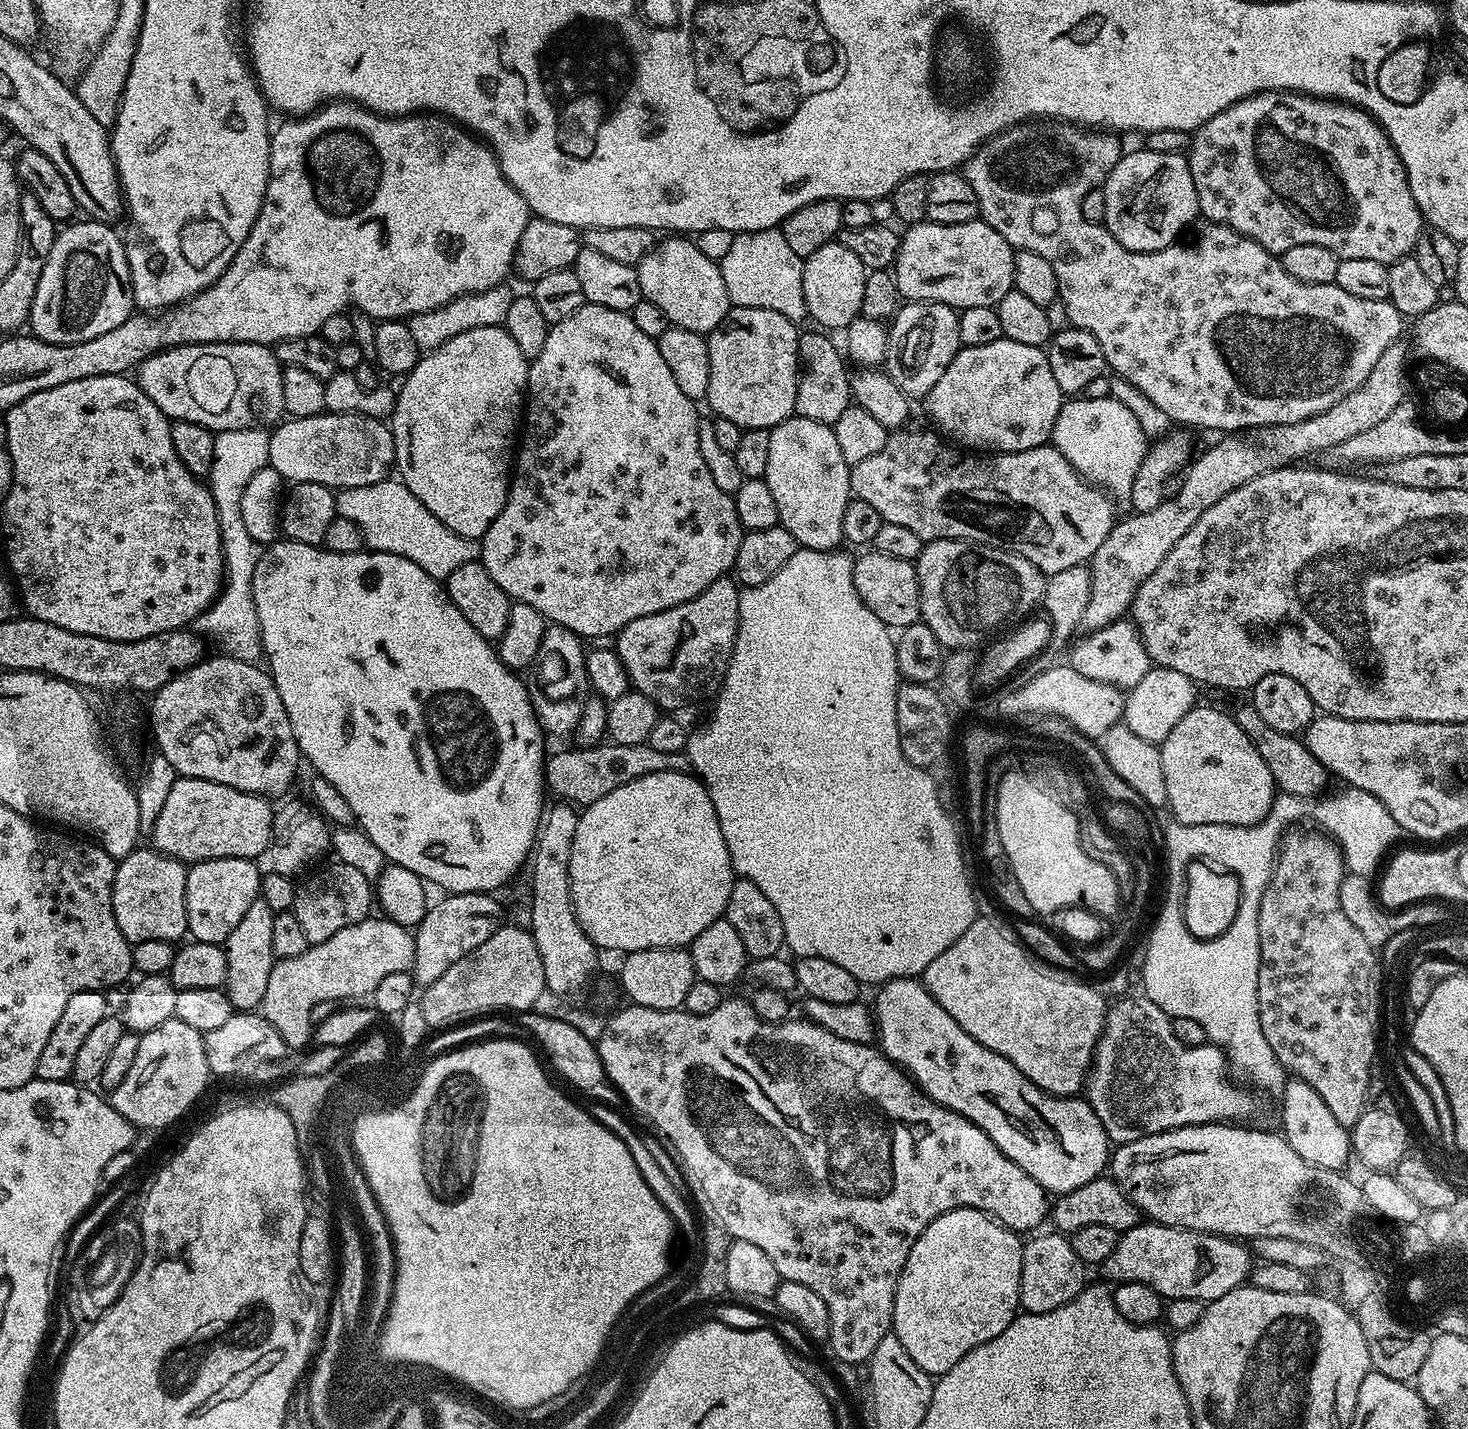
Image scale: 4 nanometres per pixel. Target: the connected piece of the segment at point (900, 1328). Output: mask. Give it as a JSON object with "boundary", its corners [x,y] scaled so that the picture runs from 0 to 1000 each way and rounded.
{"boundary":[[[663,845],[647,847],[642,850],[642,852],[636,852],[636,855],[628,861],[612,894],[608,932],[612,939],[617,942],[617,948],[620,948],[633,963],[640,964],[650,959],[661,945],[674,939],[674,936],[680,936],[680,934],[692,923],[696,915],[694,897],[697,873],[693,863]]]}

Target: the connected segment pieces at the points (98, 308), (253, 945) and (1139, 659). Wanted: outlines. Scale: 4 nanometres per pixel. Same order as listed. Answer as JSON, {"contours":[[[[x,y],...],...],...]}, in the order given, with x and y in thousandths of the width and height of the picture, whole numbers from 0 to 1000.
{"contours":[[[[57,153],[55,157],[52,156],[47,156],[39,162],[37,172],[34,172],[34,181],[31,181],[31,186],[29,189],[29,195],[26,195],[26,203],[23,205],[23,214],[19,220],[21,234],[25,235],[27,238],[31,239],[32,241],[50,241],[50,239],[59,239],[61,237],[67,237],[67,234],[73,234],[74,231],[78,231],[78,228],[83,228],[83,225],[86,225],[86,223],[91,220],[91,218],[90,195],[89,195],[89,189],[87,188],[87,181],[84,177],[84,168],[82,163],[81,165],[76,160],[78,159],[62,153]]],[[[175,628],[168,637],[165,645],[159,648],[157,656],[151,663],[154,668],[154,684],[153,688],[159,706],[161,708],[170,708],[176,706],[181,696],[181,687],[184,687],[184,679],[187,674],[185,663],[186,659],[186,647],[189,639],[178,628]]],[[[768,432],[760,434],[756,438],[751,438],[751,441],[736,444],[730,451],[730,456],[729,466],[734,469],[737,474],[743,474],[764,483],[775,480],[775,477],[778,477],[778,474],[781,474],[782,470],[786,467],[776,441]]]]}

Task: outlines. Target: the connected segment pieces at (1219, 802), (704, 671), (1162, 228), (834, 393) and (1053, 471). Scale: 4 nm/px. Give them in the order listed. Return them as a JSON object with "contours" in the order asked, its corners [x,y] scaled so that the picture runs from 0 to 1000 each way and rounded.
{"contours":[[[[816,493],[809,498],[808,501],[805,502],[802,507],[800,508],[795,516],[790,523],[792,528],[792,540],[794,542],[795,565],[798,566],[800,571],[799,573],[803,577],[834,577],[835,578],[851,578],[856,577],[861,574],[862,570],[866,566],[867,558],[869,556],[869,551],[867,547],[867,542],[862,537],[862,533],[860,533],[860,529],[857,528],[856,523],[854,522],[853,518],[848,512],[843,508],[840,500],[834,500],[828,495],[824,495]]],[[[498,402],[489,404],[486,407],[484,407],[484,410],[481,410],[481,413],[478,413],[478,416],[475,416],[473,418],[470,418],[467,421],[465,421],[462,424],[459,424],[456,427],[451,427],[448,430],[440,430],[440,432],[432,432],[432,435],[429,435],[418,446],[418,454],[423,462],[424,466],[428,472],[428,479],[433,484],[439,486],[440,488],[445,491],[450,497],[460,497],[458,495],[466,495],[468,493],[474,493],[476,490],[487,488],[490,484],[490,481],[493,479],[493,472],[499,463],[499,456],[501,451],[501,444],[503,444],[503,435],[504,430],[503,430],[503,421],[504,421],[505,412],[503,411],[501,405]]],[[[801,106],[764,108],[751,131],[753,136],[752,157],[757,165],[764,169],[764,172],[773,176],[785,176],[801,170],[817,151],[809,110],[804,107],[804,109]]],[[[561,232],[545,232],[544,254],[546,260],[542,267],[542,288],[542,290],[546,294],[567,297],[571,292],[581,283],[580,263],[578,260],[578,255],[574,246],[566,238],[566,234]]],[[[621,299],[610,300],[598,318],[580,325],[581,348],[595,354],[604,367],[610,365],[612,368],[617,368],[630,379],[661,378],[663,381],[693,386],[709,402],[740,395],[744,388],[750,386],[753,383],[751,381],[756,378],[757,368],[762,363],[762,359],[757,356],[758,348],[751,341],[742,339],[716,310],[698,316],[668,318],[644,309],[641,303],[634,299]]]]}

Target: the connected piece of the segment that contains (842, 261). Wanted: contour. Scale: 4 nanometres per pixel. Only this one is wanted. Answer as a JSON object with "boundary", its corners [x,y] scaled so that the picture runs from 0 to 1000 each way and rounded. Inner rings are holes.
{"boundary":[[[572,169],[557,172],[554,178],[548,180],[546,189],[546,206],[549,209],[549,217],[552,223],[556,223],[559,230],[577,230],[579,225],[586,220],[587,206],[590,206],[590,195],[593,192],[587,183]]]}

